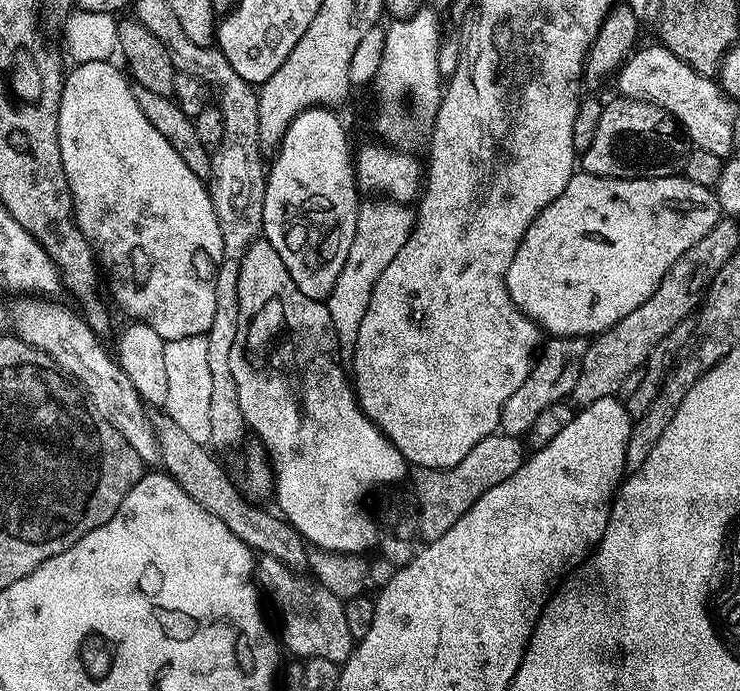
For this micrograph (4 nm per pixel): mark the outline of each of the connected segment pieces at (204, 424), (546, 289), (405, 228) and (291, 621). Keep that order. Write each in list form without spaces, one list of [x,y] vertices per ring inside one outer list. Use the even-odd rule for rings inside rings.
[[[204,336],[169,340],[164,346],[166,358],[166,402],[163,411],[193,442],[207,445],[210,432],[211,376],[207,362],[207,342]]]
[[[583,166],[573,167],[572,174],[566,178],[562,194],[558,194],[558,198],[554,198],[554,202],[550,202],[550,206],[541,210],[526,230],[520,243],[520,249],[514,254],[508,267],[508,273],[504,276],[514,306],[518,306],[518,310],[522,310],[522,314],[526,314],[535,324],[540,325],[549,337],[583,336],[591,338],[605,332],[607,328],[614,326],[614,322],[626,318],[626,314],[634,314],[634,310],[638,310],[638,306],[642,306],[642,302],[646,302],[646,298],[650,298],[650,294],[654,294],[654,290],[660,285],[662,278],[670,270],[674,261],[682,254],[686,254],[686,250],[690,250],[690,246],[694,246],[694,242],[698,242],[698,238],[702,238],[702,234],[706,234],[720,221],[722,211],[713,188],[713,181],[702,180],[687,170],[663,172],[662,174],[615,176],[595,172]]]
[[[387,198],[372,203],[376,204],[368,204],[365,208],[363,205],[356,213],[356,233],[354,242],[350,242],[350,254],[346,254],[346,266],[342,266],[338,282],[326,301],[336,336],[340,339],[340,352],[344,354],[356,349],[362,317],[366,314],[366,306],[370,306],[370,294],[378,278],[382,278],[382,270],[394,262],[394,254],[398,254],[398,250],[402,250],[412,237],[414,212],[409,205],[397,204]]]
[[[260,556],[254,564],[257,585],[267,599],[268,596],[272,599],[277,614],[284,619],[283,647],[287,651],[289,648],[291,655],[296,658],[321,656],[341,665],[348,659],[354,647],[350,629],[346,626],[344,600],[324,589],[315,579],[303,580],[300,576],[303,575],[297,574],[287,564],[278,562],[278,558]]]

